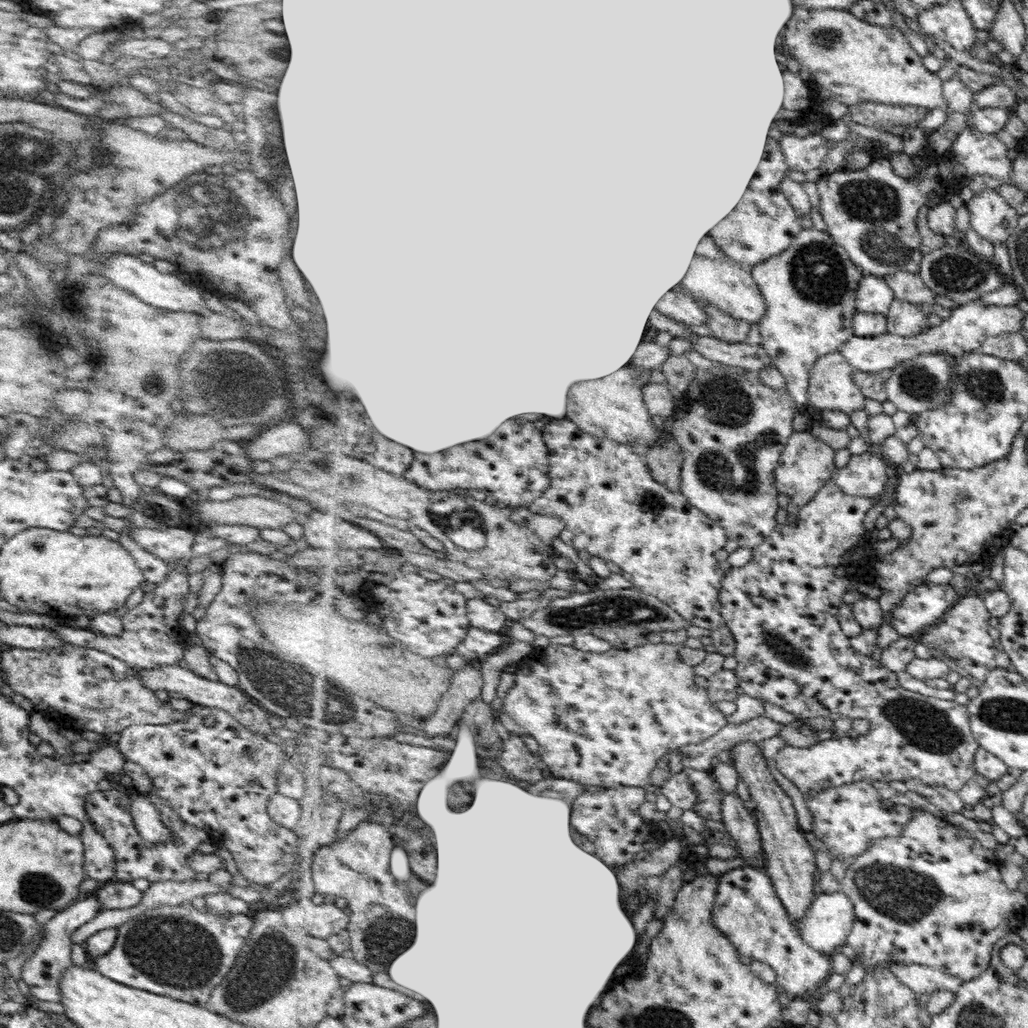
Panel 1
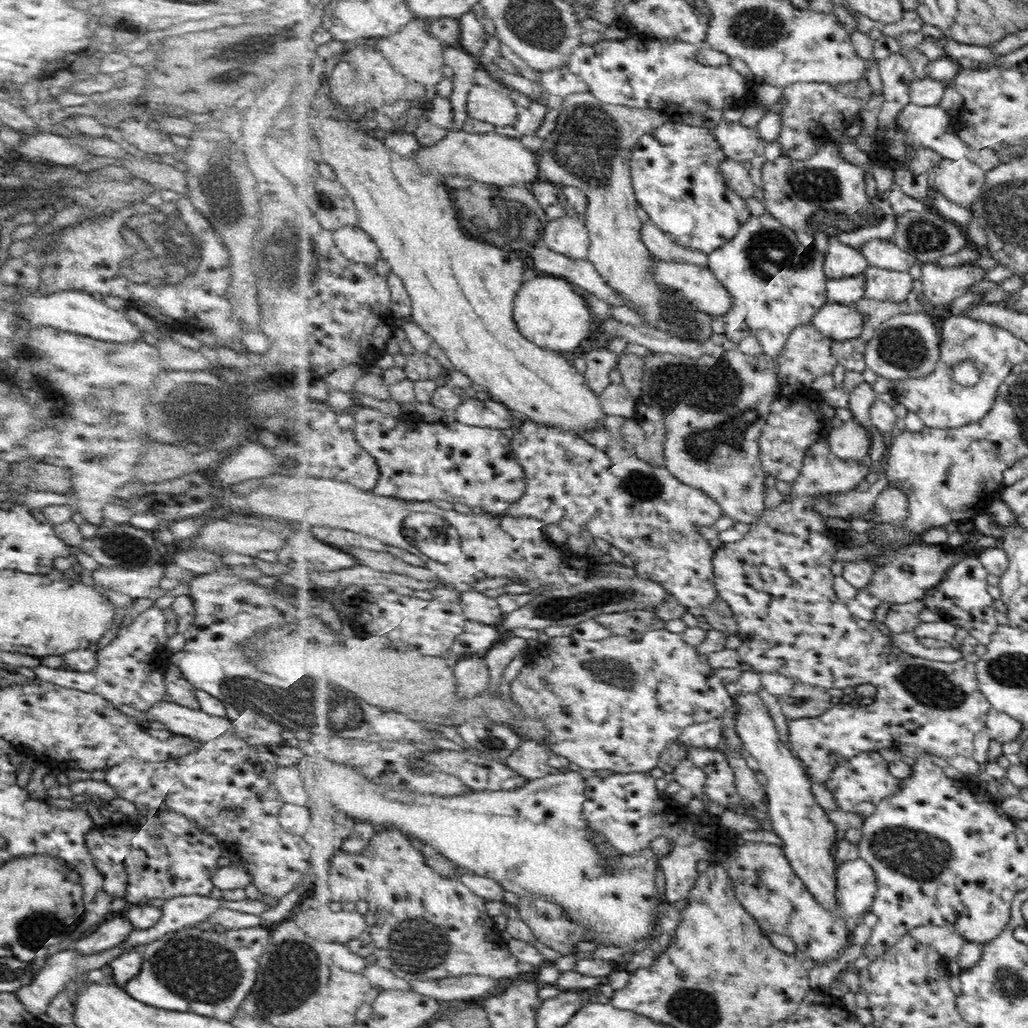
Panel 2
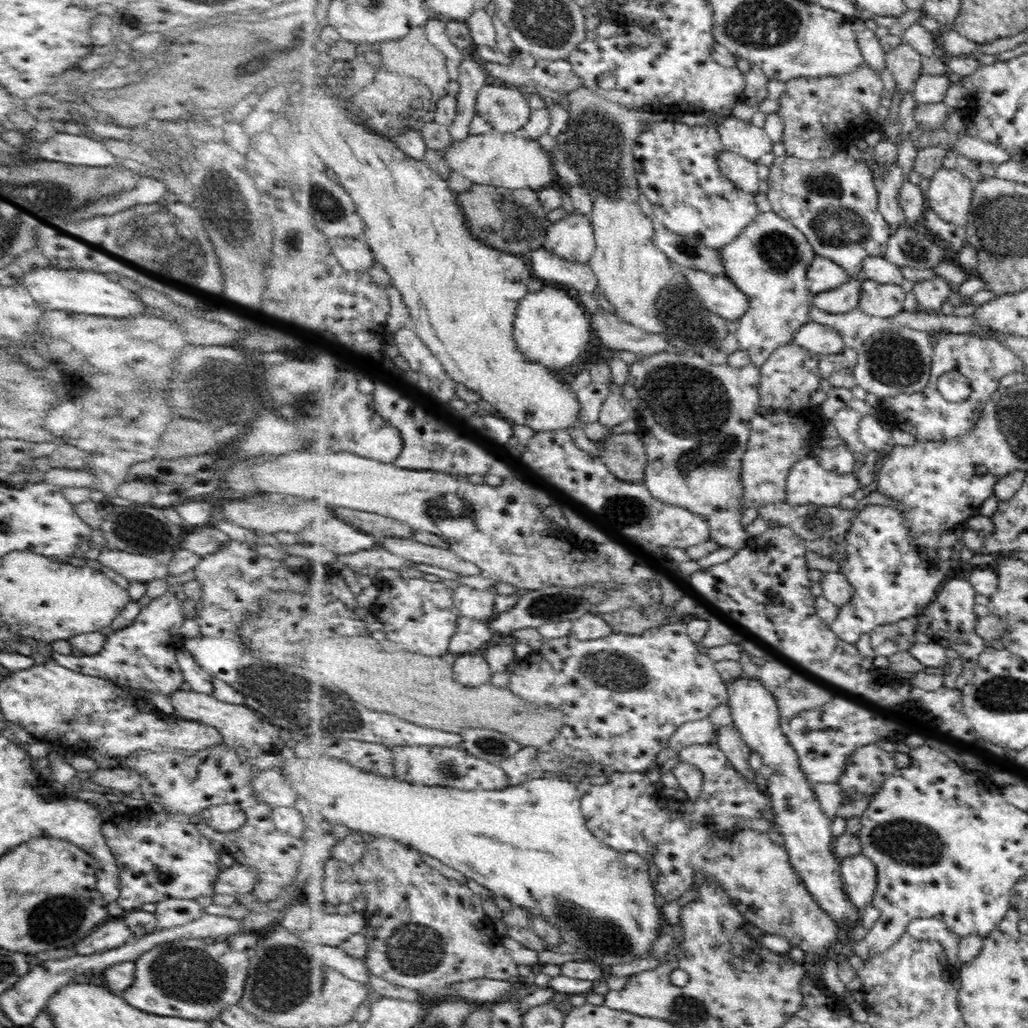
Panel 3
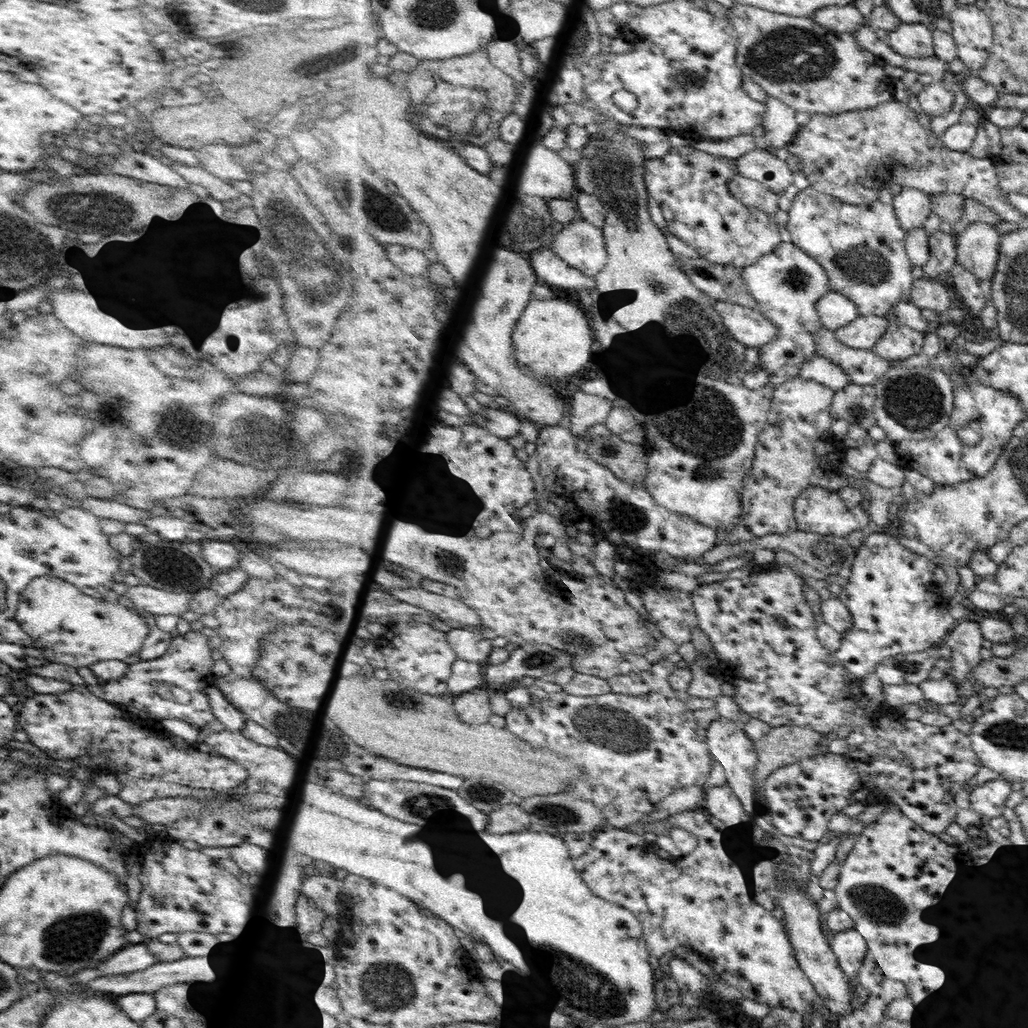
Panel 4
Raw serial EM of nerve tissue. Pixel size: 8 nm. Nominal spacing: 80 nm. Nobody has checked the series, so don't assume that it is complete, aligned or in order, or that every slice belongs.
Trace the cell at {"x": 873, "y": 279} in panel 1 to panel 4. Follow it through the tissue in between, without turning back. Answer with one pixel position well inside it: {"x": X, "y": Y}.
{"x": 837, "y": 311}

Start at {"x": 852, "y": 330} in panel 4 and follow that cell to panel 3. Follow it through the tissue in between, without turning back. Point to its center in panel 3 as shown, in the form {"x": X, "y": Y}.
{"x": 845, "y": 299}

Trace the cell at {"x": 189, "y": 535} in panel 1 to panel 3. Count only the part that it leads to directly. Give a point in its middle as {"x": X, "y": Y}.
{"x": 136, "y": 569}

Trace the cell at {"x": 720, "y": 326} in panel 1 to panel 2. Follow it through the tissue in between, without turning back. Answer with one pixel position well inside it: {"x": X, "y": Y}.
{"x": 592, "y": 149}

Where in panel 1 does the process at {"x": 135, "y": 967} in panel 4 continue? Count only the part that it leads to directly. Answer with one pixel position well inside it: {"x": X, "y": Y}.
{"x": 42, "y": 972}

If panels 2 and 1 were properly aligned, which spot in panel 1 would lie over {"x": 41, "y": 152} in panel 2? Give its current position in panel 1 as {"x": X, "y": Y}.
{"x": 100, "y": 110}

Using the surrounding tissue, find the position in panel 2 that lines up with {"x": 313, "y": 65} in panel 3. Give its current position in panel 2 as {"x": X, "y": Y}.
{"x": 309, "y": 65}

